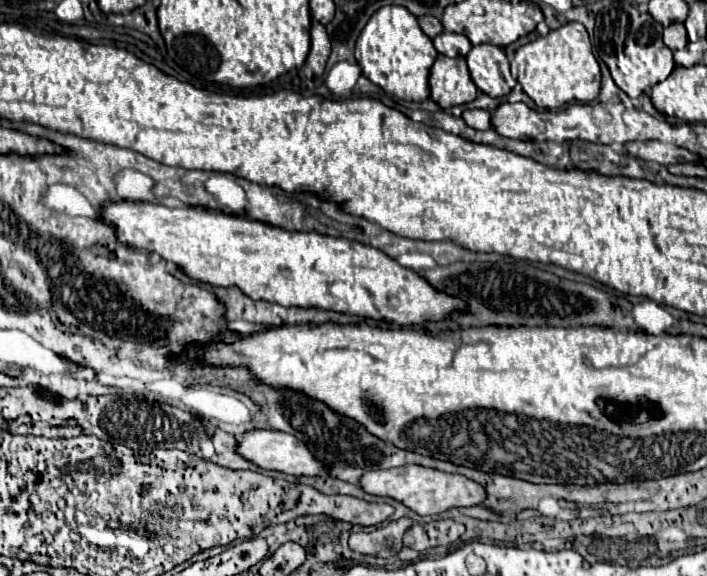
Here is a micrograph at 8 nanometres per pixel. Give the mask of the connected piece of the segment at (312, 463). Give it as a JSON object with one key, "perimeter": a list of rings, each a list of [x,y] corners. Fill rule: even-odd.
{"perimeter":[[[258,428],[258,430],[244,432],[236,440],[238,440],[236,452],[242,458],[246,458],[248,462],[252,462],[264,470],[276,470],[276,472],[294,474],[294,476],[324,476],[324,474],[328,474],[328,470],[324,470],[324,466],[320,466],[320,462],[316,462],[316,458],[312,458],[312,452],[292,434]]]}

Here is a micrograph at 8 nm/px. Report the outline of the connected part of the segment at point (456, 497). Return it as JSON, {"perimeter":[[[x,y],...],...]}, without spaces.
{"perimeter":[[[400,466],[400,468],[390,468],[390,470],[364,472],[358,486],[366,494],[390,496],[420,516],[438,514],[456,506],[474,506],[484,500],[484,490],[480,490],[480,484],[460,474],[448,474],[448,472],[440,472],[440,470],[424,468],[424,466]]]}

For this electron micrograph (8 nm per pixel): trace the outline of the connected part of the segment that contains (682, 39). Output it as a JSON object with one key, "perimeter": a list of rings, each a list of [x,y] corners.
{"perimeter":[[[670,24],[664,30],[664,44],[670,50],[682,50],[688,44],[688,36],[686,36],[686,28],[682,24]]]}

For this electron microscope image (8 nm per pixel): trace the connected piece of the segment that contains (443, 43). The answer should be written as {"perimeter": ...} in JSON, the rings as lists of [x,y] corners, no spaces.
{"perimeter":[[[442,32],[432,42],[434,42],[434,48],[440,54],[450,56],[450,58],[466,56],[470,52],[470,48],[472,48],[470,40],[464,34],[452,34],[452,32]]]}

